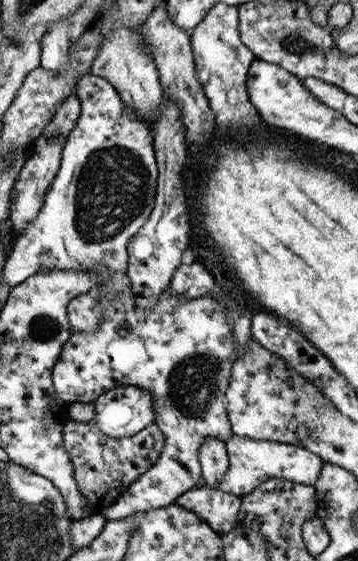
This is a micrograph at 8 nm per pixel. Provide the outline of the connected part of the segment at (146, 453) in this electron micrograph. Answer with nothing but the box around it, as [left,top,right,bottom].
[63,418,165,515]

